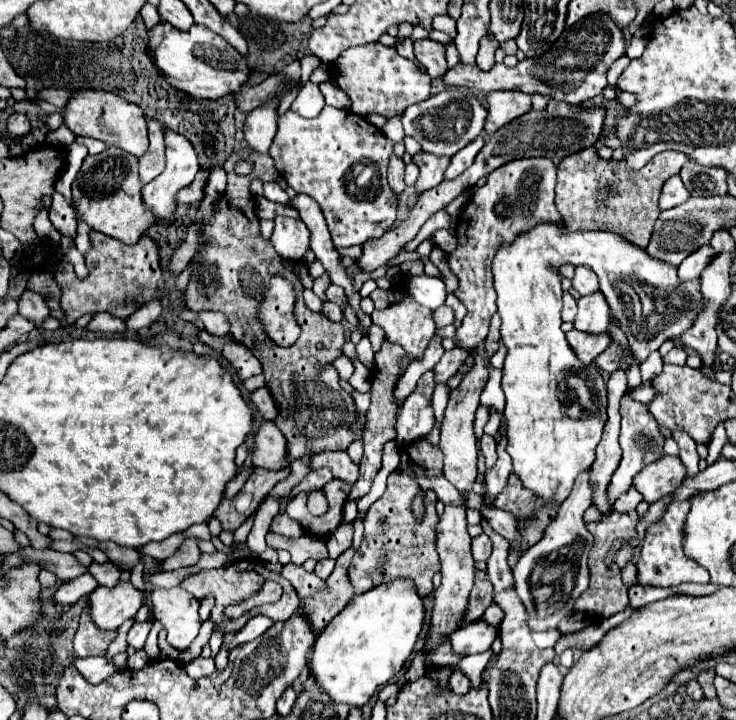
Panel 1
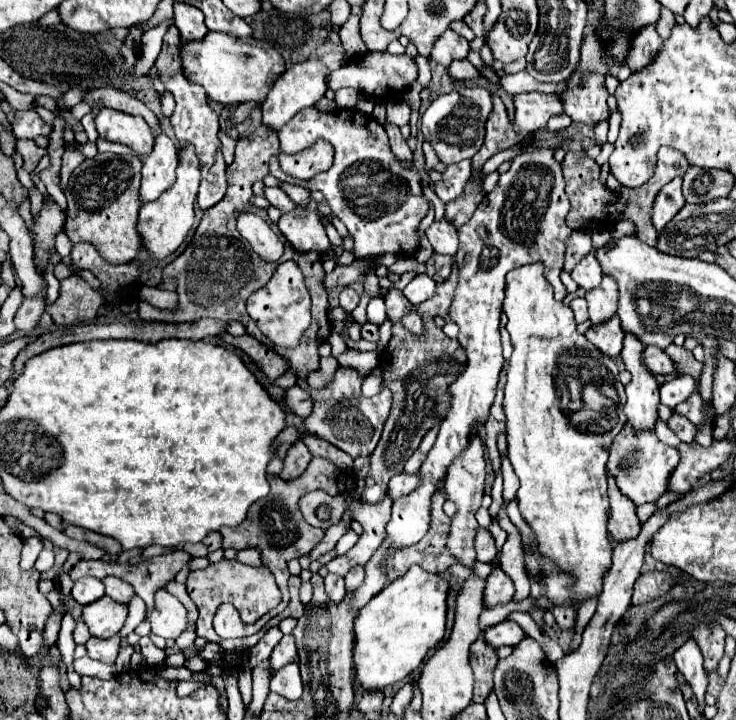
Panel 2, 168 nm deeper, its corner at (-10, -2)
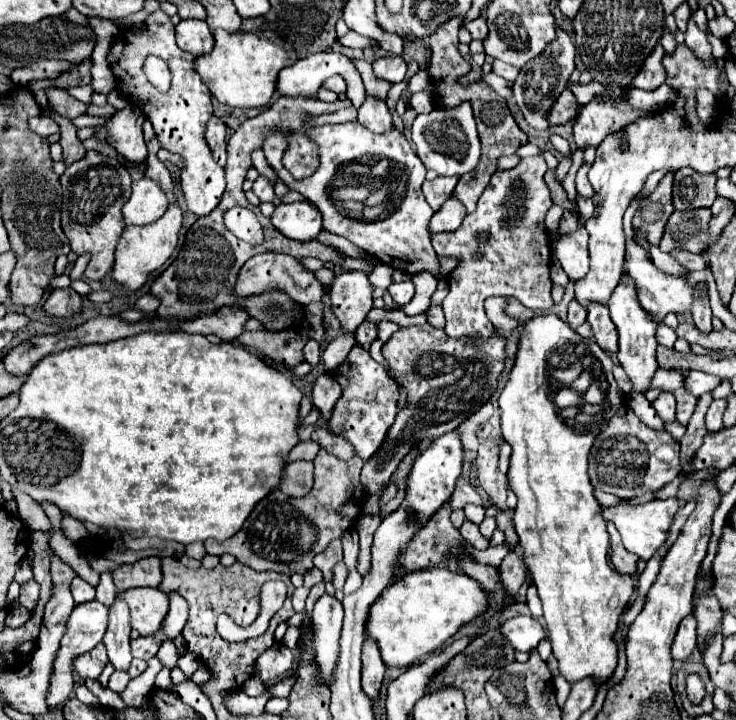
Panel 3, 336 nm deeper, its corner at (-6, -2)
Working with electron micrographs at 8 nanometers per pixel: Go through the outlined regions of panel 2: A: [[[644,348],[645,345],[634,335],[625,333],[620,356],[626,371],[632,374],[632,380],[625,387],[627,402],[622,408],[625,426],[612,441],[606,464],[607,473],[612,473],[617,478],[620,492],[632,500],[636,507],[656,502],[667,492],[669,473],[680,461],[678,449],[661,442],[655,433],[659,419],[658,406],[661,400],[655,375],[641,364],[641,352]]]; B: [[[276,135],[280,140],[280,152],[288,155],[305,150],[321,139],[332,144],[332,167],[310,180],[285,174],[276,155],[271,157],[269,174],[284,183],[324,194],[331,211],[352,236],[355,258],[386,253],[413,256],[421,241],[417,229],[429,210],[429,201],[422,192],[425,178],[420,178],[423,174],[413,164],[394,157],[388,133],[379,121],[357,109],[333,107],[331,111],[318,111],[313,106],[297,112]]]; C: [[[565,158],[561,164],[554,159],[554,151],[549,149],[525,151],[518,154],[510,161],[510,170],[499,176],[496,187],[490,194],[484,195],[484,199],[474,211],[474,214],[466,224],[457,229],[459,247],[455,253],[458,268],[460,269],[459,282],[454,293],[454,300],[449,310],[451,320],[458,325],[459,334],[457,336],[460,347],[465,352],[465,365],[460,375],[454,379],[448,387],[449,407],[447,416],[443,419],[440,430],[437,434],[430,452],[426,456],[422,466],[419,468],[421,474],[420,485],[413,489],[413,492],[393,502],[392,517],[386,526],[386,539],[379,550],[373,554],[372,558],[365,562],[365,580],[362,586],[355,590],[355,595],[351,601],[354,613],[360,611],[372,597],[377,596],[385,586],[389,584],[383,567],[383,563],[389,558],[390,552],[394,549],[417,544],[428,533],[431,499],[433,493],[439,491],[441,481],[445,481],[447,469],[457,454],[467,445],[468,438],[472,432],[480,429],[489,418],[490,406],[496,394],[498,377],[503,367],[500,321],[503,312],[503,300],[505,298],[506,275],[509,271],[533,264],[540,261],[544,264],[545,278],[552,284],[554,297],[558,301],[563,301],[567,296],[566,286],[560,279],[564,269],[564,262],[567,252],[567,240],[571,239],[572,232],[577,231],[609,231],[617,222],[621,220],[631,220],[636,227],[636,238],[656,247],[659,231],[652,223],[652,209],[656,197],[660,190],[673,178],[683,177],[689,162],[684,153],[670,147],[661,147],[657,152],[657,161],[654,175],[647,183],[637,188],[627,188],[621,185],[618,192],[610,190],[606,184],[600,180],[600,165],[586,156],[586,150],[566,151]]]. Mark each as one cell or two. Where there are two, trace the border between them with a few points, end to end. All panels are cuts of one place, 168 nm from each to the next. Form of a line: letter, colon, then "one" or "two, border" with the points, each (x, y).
A: two, border (625, 425), (635, 434), (641, 434), (644, 431), (654, 432)
B: one
C: two, border (561, 164), (564, 190), (569, 202), (569, 208), (564, 221), (573, 230)

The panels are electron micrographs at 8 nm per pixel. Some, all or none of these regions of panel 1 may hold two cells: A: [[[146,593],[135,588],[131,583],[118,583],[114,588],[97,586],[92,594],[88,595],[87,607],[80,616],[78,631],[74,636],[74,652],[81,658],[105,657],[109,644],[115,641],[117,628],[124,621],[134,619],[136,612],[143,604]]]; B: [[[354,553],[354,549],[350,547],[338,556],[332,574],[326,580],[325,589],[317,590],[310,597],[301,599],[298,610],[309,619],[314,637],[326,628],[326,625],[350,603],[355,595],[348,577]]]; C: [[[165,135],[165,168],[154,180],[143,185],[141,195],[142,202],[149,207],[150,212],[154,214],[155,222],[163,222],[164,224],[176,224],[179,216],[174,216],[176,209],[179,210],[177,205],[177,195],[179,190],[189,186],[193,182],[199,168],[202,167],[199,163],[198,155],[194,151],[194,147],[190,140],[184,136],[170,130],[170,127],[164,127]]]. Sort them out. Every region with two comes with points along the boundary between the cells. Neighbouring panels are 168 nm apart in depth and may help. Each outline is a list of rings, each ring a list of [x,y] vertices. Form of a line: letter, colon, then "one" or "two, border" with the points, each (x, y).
A: two, border (87, 607), (89, 618), (97, 627), (116, 631)
B: one
C: one

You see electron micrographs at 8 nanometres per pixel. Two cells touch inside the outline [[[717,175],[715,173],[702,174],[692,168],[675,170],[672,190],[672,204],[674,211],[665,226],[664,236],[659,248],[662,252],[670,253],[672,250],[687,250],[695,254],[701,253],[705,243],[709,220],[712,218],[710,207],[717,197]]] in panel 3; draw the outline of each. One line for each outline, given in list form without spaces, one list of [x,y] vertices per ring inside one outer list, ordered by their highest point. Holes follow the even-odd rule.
[[[692,168],[675,170],[672,190],[674,211],[710,208],[717,197],[717,175],[702,174]]]
[[[710,208],[673,212],[665,226],[660,250],[666,253],[672,250],[701,253],[711,218]]]

